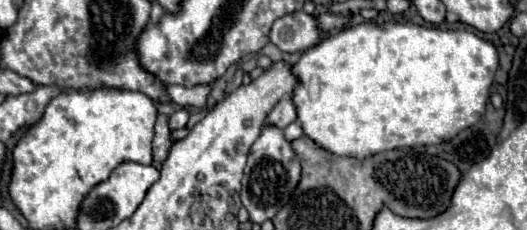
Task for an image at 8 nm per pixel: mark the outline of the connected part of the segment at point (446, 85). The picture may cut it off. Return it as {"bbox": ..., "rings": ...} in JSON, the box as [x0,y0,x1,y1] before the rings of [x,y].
{"bbox":[292,22,498,158],"rings":[[[362,22],[358,26],[350,26],[346,30],[340,30],[332,36],[328,36],[326,40],[322,40],[318,46],[306,50],[300,60],[292,66],[292,74],[296,76],[296,88],[292,92],[292,102],[296,104],[296,114],[298,114],[298,122],[304,130],[304,134],[314,140],[320,148],[336,154],[336,156],[352,156],[352,158],[368,158],[374,156],[378,152],[386,152],[386,150],[394,150],[394,148],[410,148],[410,146],[418,146],[418,144],[442,144],[450,138],[454,138],[460,130],[472,126],[478,122],[478,118],[484,114],[486,110],[486,102],[488,102],[488,94],[490,94],[490,84],[494,80],[494,72],[498,68],[498,54],[496,48],[478,38],[474,32],[468,30],[440,30],[440,28],[426,28],[426,26],[418,26],[418,24],[388,24],[386,28],[380,28],[374,22]]]}

